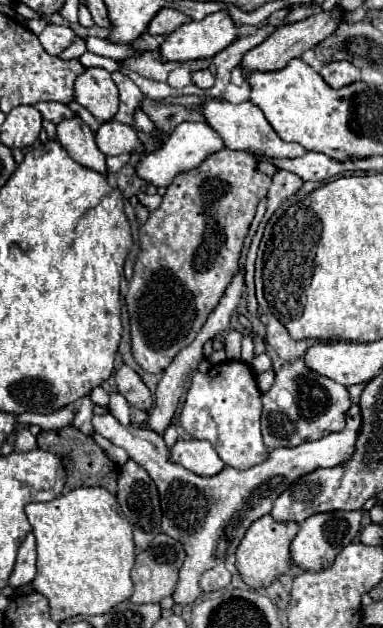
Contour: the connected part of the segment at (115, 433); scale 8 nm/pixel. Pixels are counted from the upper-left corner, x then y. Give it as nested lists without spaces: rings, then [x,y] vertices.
[[[357,404],[351,406],[347,412],[347,426],[337,434],[327,434],[321,440],[305,442],[295,448],[271,450],[265,462],[249,470],[235,470],[227,466],[223,472],[211,478],[197,476],[185,470],[183,466],[171,462],[169,448],[165,446],[163,438],[153,430],[135,428],[133,424],[123,426],[111,414],[95,414],[91,422],[97,434],[105,436],[115,446],[121,446],[129,454],[129,458],[133,458],[149,472],[149,476],[157,484],[163,508],[161,528],[167,536],[181,542],[189,552],[179,572],[179,584],[175,588],[173,598],[177,604],[193,604],[201,596],[201,588],[197,584],[201,574],[205,570],[211,570],[219,562],[227,560],[227,556],[235,550],[235,546],[239,546],[247,528],[257,518],[269,514],[273,500],[281,492],[285,492],[289,484],[293,484],[299,476],[313,472],[315,468],[333,468],[351,458],[361,428],[361,412]]]

